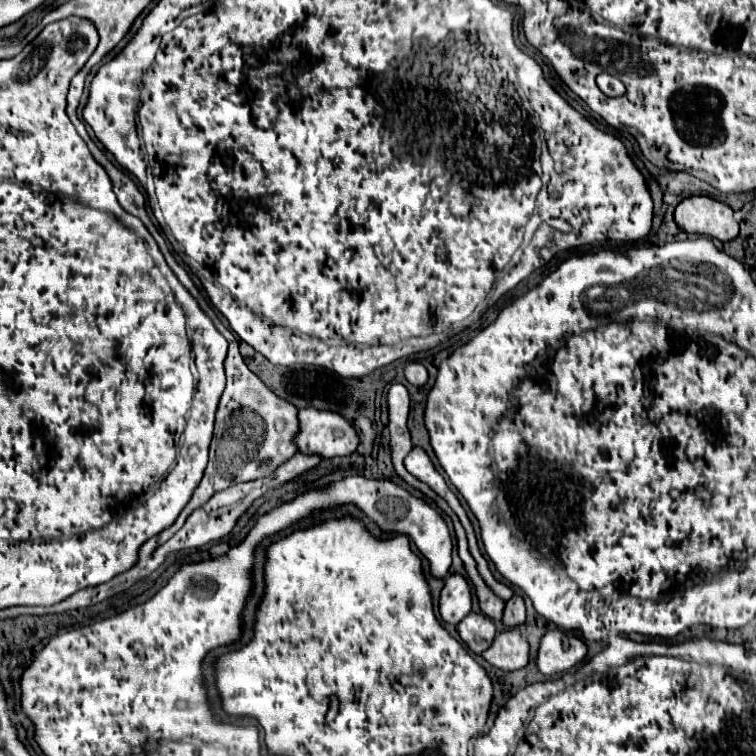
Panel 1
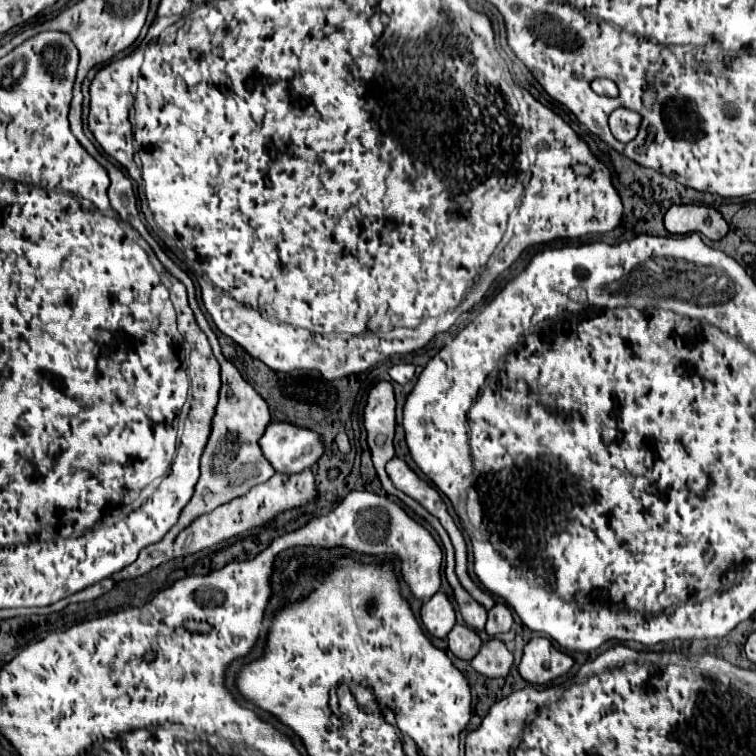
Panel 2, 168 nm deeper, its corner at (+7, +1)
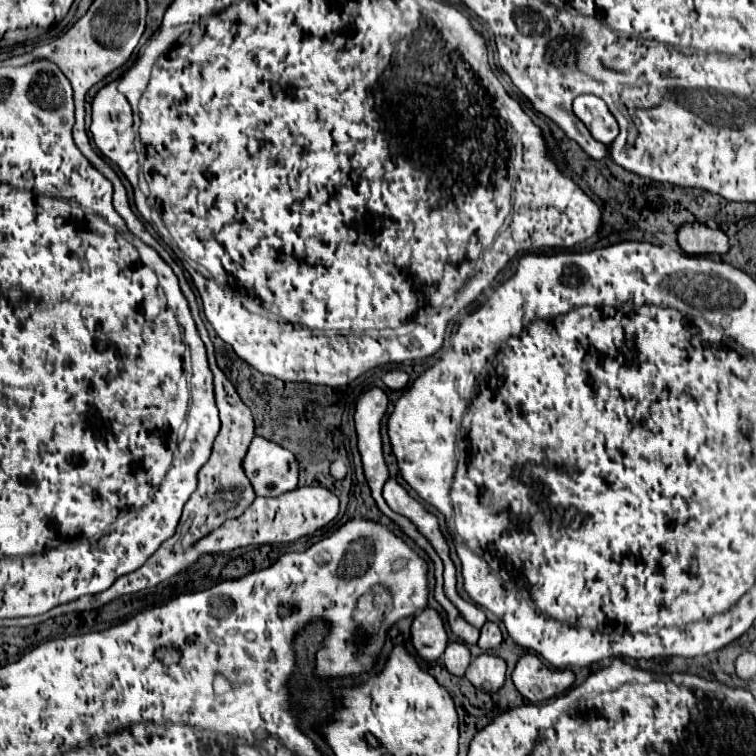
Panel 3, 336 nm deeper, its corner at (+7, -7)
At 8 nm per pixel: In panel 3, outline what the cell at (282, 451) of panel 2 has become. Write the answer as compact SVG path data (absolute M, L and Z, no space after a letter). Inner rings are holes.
M253 437L241 467L245 467L245 477L249 479L249 483L253 483L253 491L257 497L277 497L277 495L283 495L285 491L293 491L297 487L299 469L297 469L295 455L263 437Z

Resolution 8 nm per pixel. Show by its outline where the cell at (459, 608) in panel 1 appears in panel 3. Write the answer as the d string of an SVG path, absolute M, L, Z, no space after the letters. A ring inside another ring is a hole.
M423 609L411 625L411 643L423 661L435 661L447 647L447 631L443 619L433 609Z

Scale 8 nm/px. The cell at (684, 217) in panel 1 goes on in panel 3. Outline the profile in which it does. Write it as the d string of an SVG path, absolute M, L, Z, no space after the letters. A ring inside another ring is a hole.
M705 223L683 225L677 233L679 245L689 255L725 255L729 251L727 235Z

